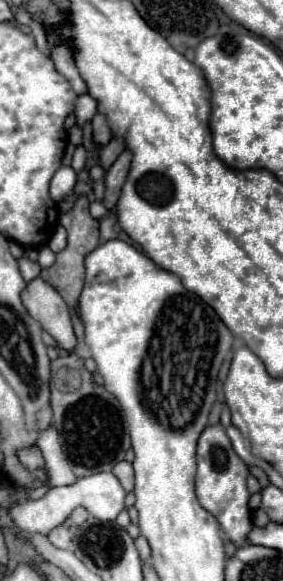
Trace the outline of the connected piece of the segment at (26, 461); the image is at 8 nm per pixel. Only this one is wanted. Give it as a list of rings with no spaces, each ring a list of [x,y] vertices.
[[[35,446],[35,448],[29,448],[29,450],[19,450],[17,454],[19,454],[21,464],[23,464],[25,468],[29,468],[29,470],[35,470],[35,468],[45,466],[43,454],[41,454],[41,450],[39,450],[37,446]]]

